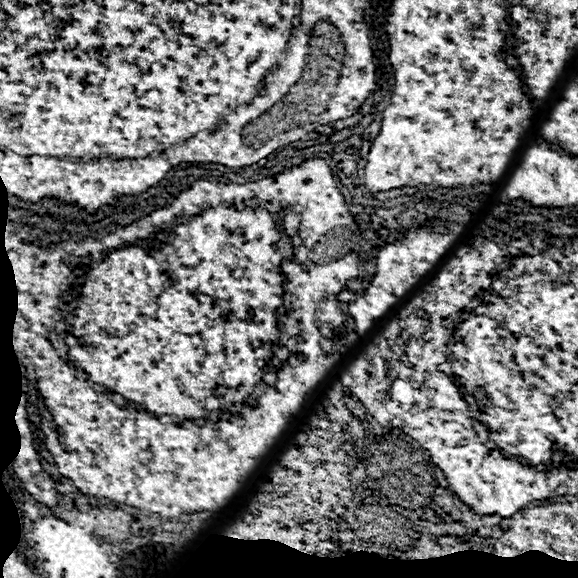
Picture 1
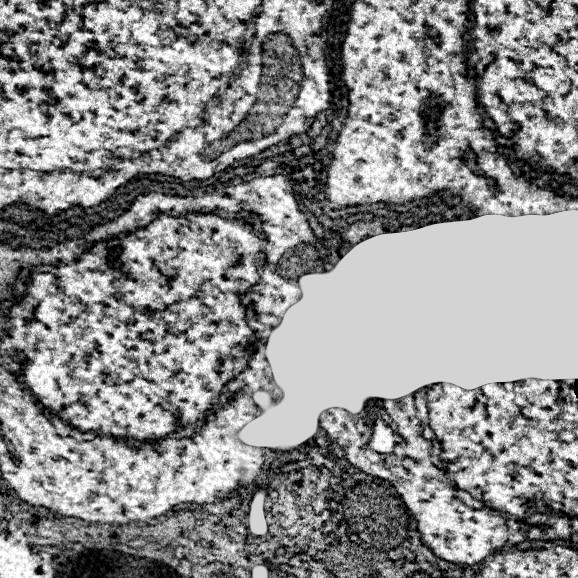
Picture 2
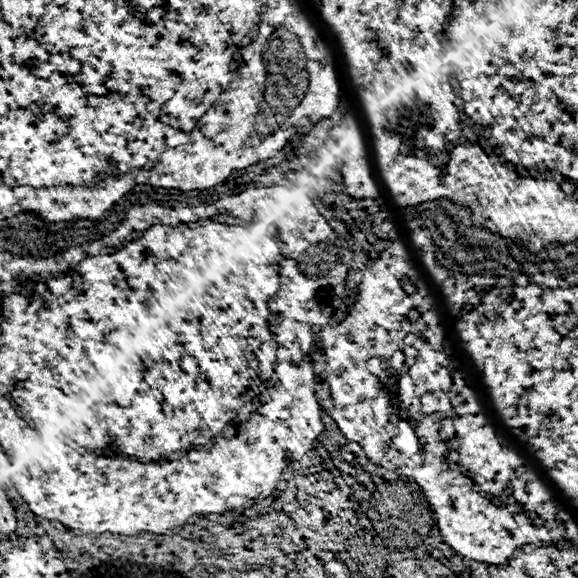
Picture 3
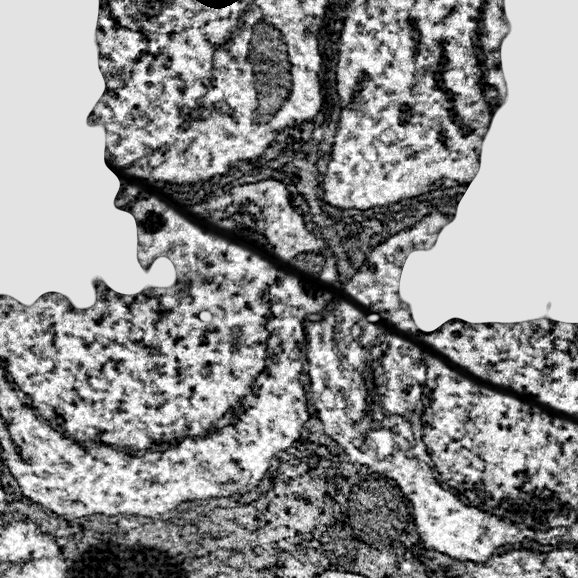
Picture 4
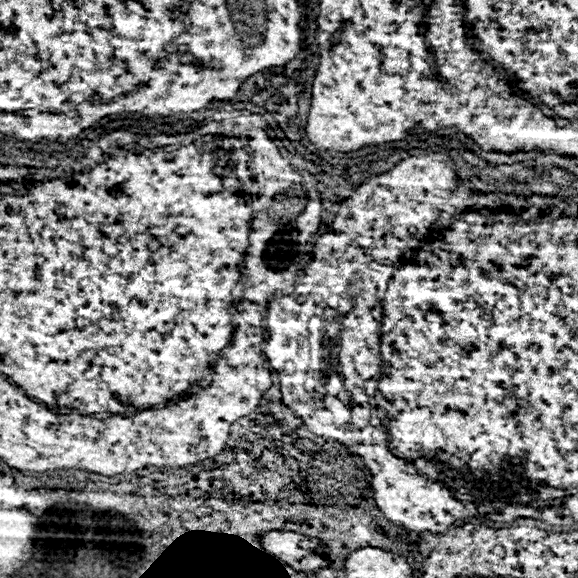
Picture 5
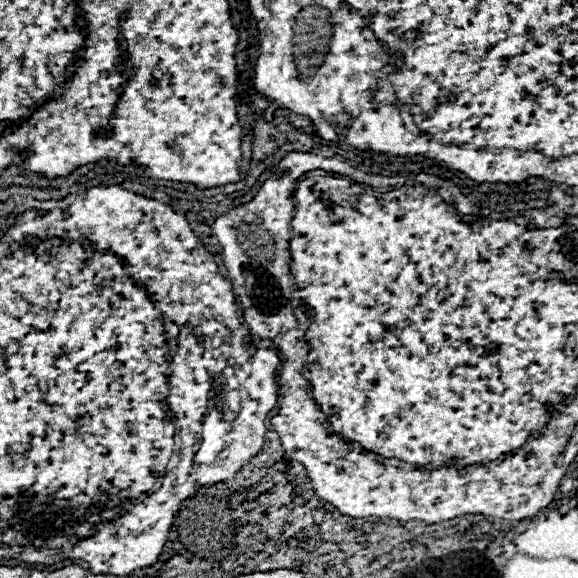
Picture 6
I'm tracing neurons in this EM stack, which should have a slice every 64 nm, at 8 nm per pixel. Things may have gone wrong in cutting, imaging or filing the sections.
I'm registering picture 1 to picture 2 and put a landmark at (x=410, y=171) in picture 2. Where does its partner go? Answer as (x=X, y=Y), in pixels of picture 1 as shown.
(x=456, y=150)

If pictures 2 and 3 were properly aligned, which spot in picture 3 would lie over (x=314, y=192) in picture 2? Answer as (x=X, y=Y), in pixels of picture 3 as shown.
(x=327, y=192)

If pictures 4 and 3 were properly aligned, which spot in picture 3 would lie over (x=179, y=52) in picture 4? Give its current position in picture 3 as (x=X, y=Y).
(x=183, y=58)

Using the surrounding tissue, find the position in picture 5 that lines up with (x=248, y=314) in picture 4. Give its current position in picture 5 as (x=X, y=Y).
(x=211, y=282)

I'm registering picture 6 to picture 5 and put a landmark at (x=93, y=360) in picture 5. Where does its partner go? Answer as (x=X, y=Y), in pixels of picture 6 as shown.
(x=450, y=408)

